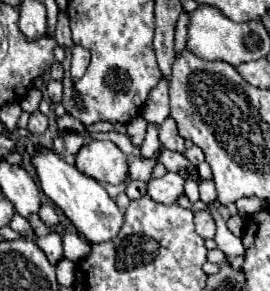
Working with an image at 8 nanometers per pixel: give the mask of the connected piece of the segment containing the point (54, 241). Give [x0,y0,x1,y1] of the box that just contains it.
[25,232,63,264]

